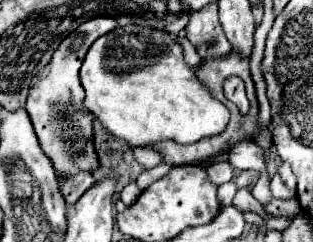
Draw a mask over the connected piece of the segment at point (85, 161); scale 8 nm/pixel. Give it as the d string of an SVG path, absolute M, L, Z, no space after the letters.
M97 16L89 22L83 22L69 38L61 42L61 46L53 52L51 62L41 70L29 88L27 96L27 114L31 116L35 134L43 152L51 158L53 168L59 176L75 174L79 170L93 170L97 166L97 154L93 148L93 114L81 104L85 98L85 90L79 82L79 68L89 50L89 46L103 34L117 28L117 20L109 16Z

